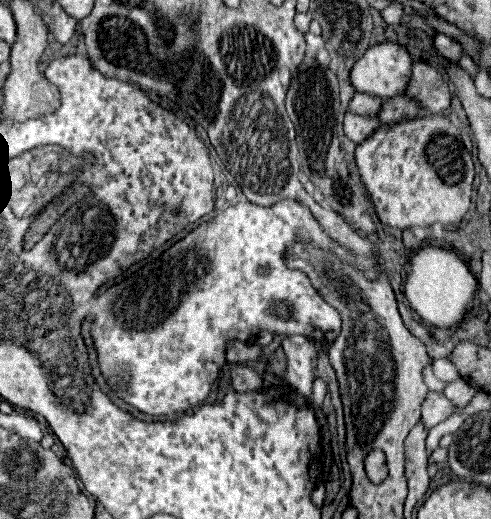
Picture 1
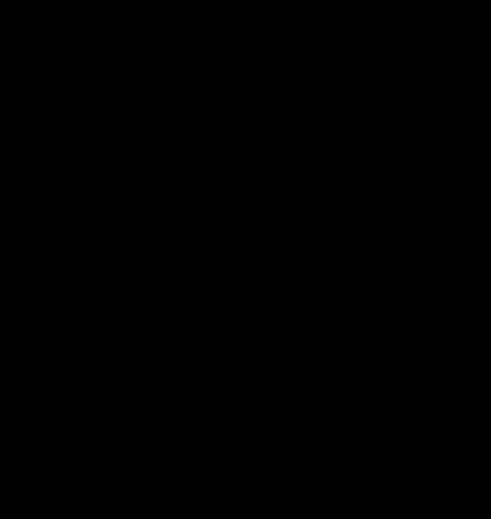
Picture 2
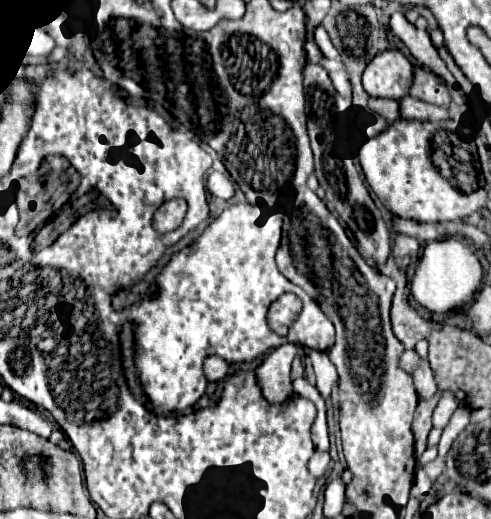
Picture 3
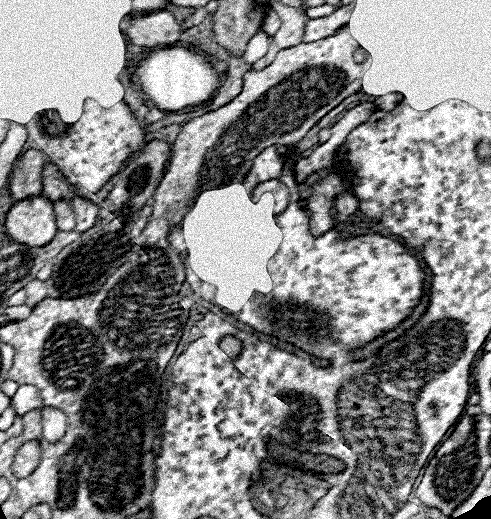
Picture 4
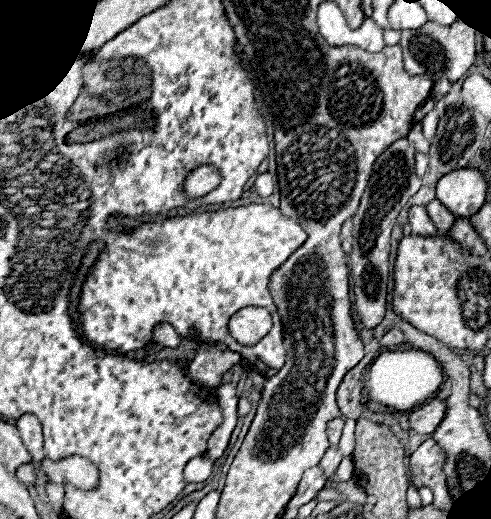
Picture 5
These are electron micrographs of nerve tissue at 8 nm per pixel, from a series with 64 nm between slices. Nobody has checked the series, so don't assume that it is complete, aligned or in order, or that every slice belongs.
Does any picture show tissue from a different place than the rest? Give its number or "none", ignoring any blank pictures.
none

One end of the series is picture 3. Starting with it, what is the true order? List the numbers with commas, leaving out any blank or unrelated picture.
3, 5, 4, 1

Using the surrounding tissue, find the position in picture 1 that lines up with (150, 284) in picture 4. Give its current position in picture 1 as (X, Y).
(274, 161)

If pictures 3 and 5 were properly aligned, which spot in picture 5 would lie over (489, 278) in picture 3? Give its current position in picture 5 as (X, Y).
(440, 400)

